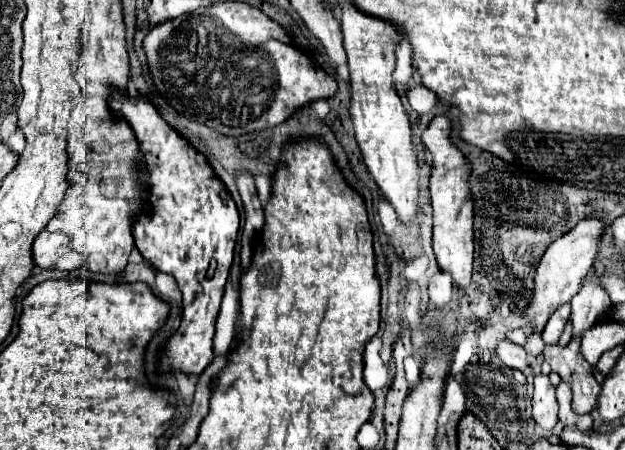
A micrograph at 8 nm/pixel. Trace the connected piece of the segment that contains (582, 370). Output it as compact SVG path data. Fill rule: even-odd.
M575 335L565 347L547 345L543 355L545 361L551 365L551 369L559 373L563 381L571 383L573 411L577 415L585 415L591 413L591 409L595 409L601 385L593 377L593 367L583 359L579 347L581 347L581 337Z

